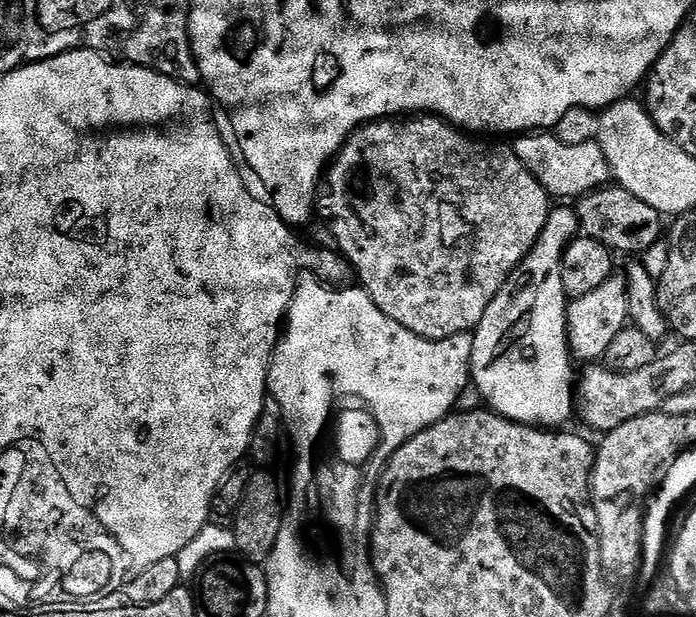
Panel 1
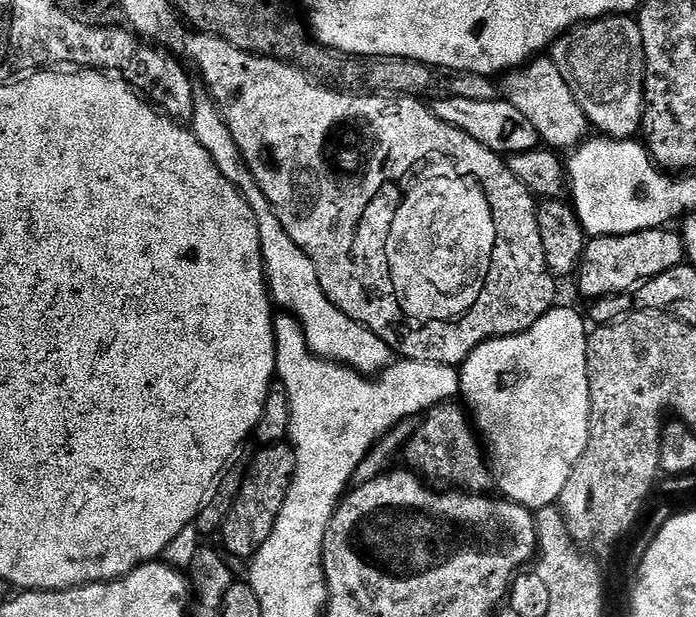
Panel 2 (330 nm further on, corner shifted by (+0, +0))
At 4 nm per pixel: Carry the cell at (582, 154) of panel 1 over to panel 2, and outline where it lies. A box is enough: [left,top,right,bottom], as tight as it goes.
[430,96,541,158]

